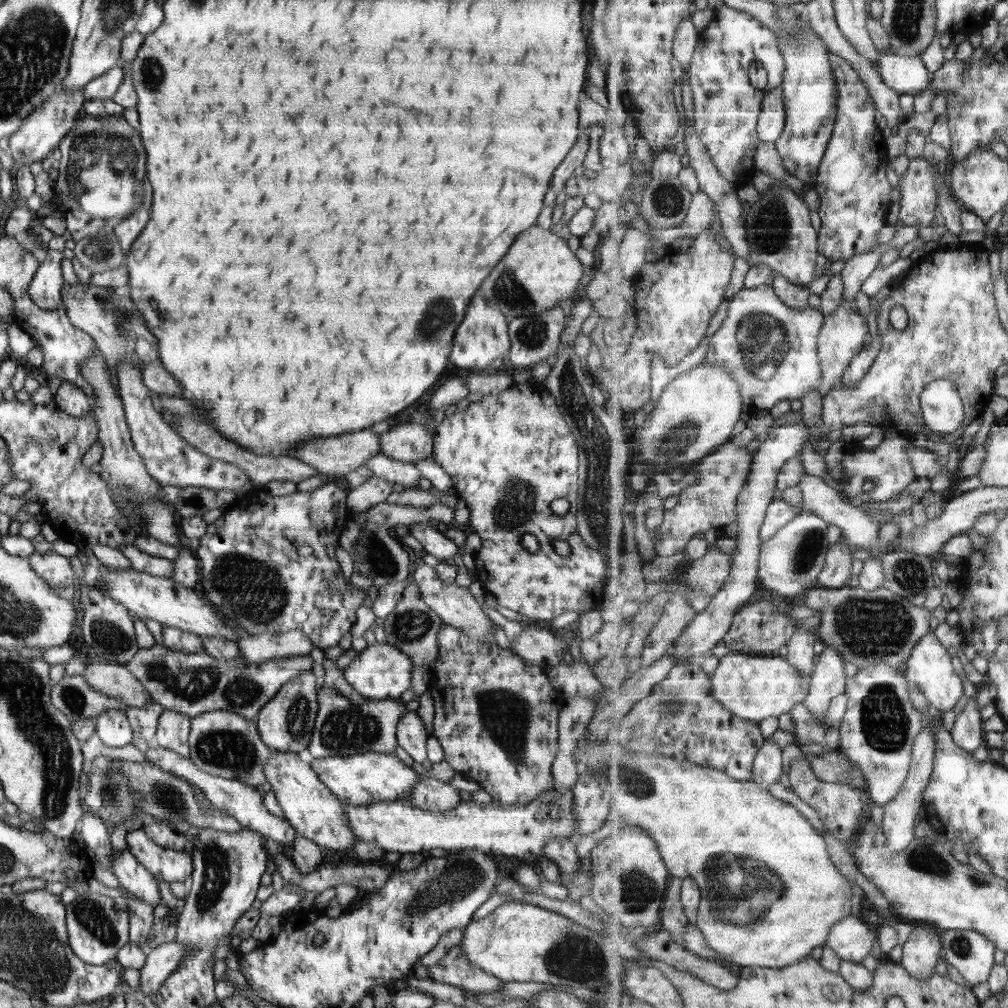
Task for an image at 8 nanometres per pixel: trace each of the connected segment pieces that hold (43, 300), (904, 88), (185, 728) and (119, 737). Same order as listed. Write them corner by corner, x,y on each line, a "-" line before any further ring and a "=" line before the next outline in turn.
46,250
46,256
40,261
34,279
28,289
32,300
44,310
56,310
62,306
61,292
64,288
62,277
62,251
=
890,52
881,56
880,70
886,82
902,93
920,94
933,84
934,73
922,56
=
164,710
158,719
156,739
153,743
173,750
176,755
189,758
190,729
191,718
189,716
172,710
=
106,710
96,718
95,733
110,748
126,746
133,739
132,729
126,712
122,710

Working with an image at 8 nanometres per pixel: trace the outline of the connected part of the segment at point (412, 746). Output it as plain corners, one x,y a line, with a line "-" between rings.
416,711
404,712
397,724
396,736
397,744
408,752
414,762
422,764
427,759
426,740
430,734

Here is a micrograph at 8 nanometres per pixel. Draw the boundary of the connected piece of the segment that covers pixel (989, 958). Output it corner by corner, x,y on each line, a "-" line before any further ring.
948,929
943,931
945,957
970,982
989,982
993,975
998,945
977,930

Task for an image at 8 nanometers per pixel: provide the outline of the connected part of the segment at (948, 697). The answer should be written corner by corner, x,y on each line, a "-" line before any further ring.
934,634
929,635
914,650
912,659
908,660
908,666
905,667
908,678
920,684
924,693
932,701
932,709
938,712
954,711
958,708
960,700
966,696
966,684
964,678
958,674
954,666
954,656
950,650
942,644
942,640

